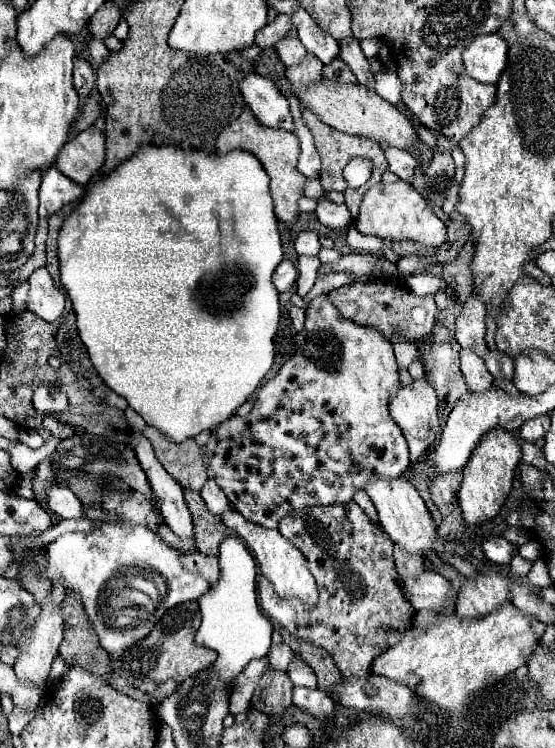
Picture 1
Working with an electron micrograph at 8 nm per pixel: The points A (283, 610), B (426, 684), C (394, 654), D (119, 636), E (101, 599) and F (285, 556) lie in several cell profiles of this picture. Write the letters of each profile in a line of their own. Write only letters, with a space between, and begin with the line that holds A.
A
B C
D E
F

